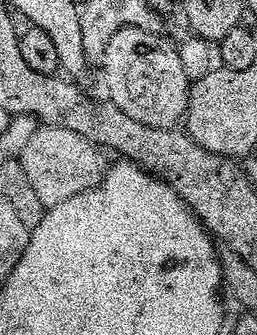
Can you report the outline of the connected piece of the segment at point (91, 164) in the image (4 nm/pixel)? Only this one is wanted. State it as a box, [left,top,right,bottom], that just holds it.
[21,128,105,208]

